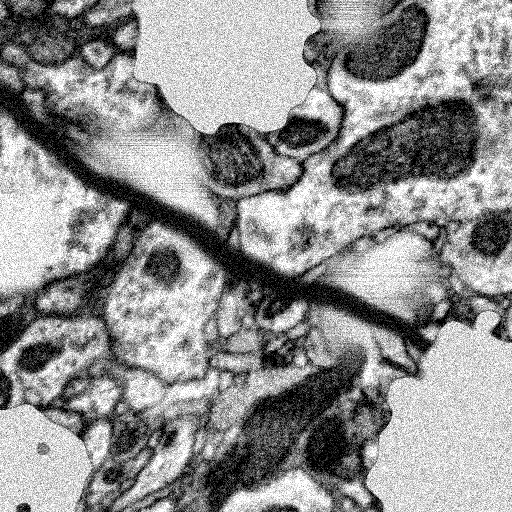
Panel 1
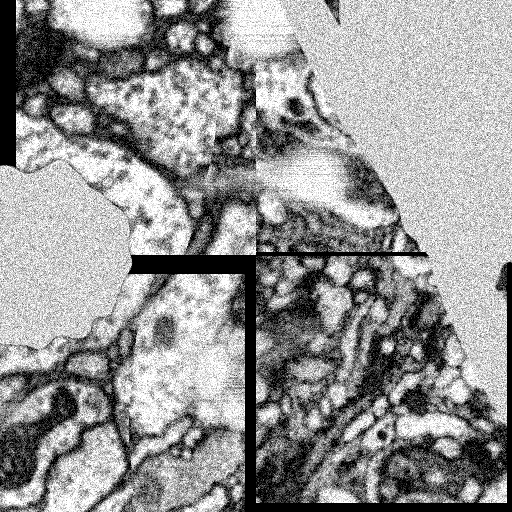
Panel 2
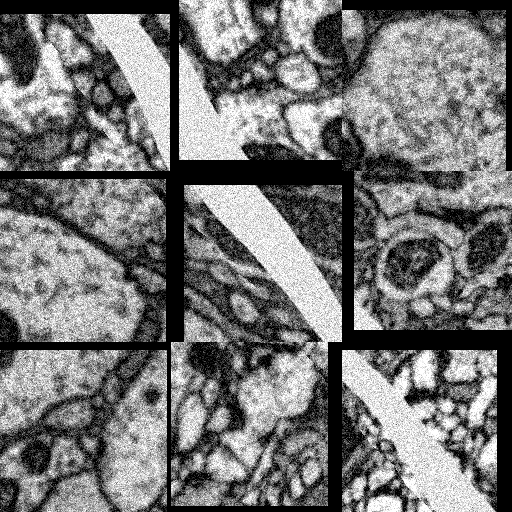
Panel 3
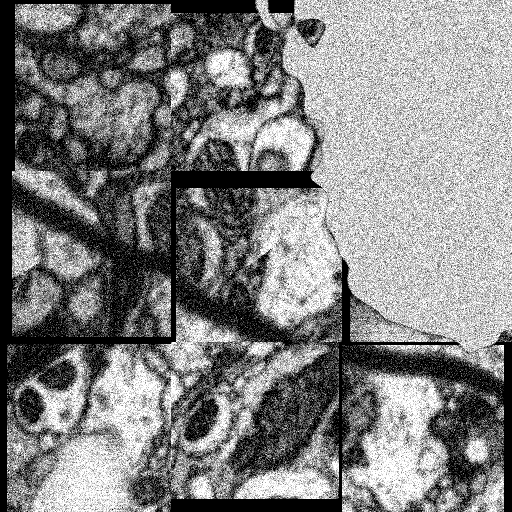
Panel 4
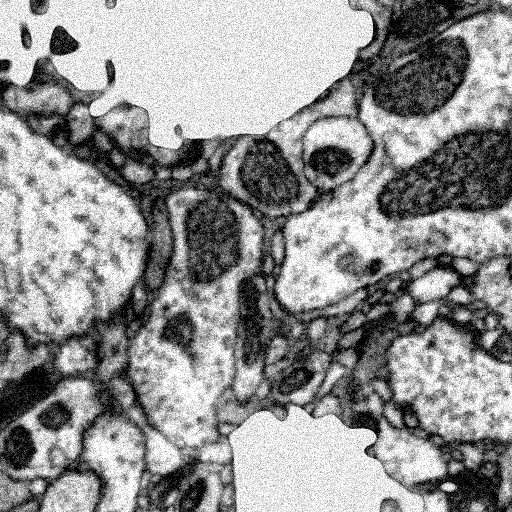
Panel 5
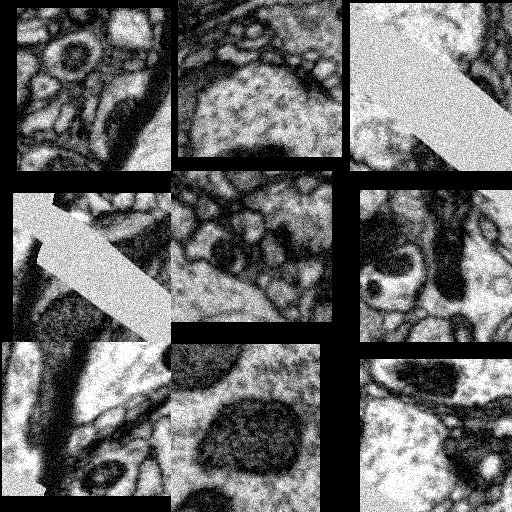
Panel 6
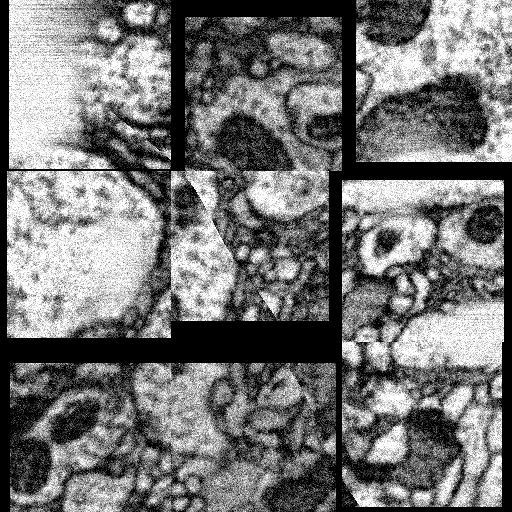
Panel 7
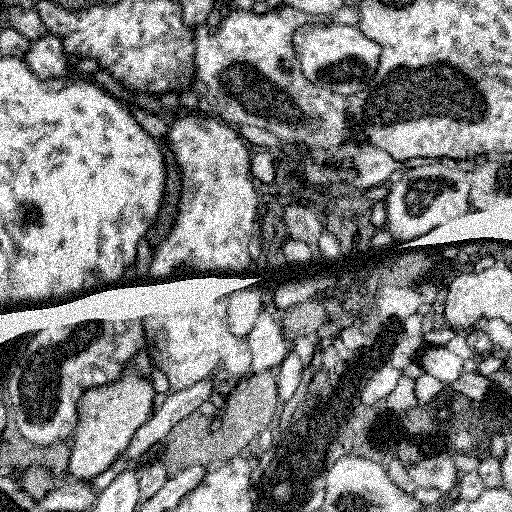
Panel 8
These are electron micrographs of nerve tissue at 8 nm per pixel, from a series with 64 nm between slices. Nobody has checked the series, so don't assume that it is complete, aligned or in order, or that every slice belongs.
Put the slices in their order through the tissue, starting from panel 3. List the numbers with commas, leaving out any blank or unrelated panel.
3, 2, 8, 7, 1, 5, 4, 6

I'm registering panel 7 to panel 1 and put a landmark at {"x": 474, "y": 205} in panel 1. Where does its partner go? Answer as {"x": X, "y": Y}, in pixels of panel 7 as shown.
{"x": 469, "y": 190}

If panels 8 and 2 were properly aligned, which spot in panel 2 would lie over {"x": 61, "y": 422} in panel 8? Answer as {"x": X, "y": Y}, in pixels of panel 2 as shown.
{"x": 29, "y": 486}

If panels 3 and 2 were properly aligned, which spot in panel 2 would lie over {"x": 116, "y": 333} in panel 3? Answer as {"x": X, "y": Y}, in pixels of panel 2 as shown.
{"x": 137, "y": 292}

